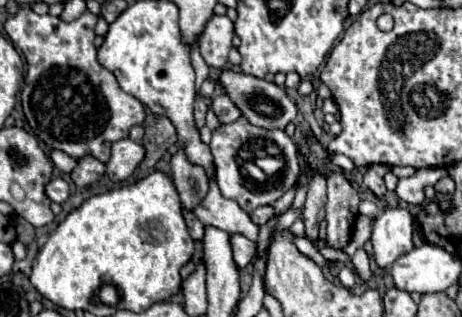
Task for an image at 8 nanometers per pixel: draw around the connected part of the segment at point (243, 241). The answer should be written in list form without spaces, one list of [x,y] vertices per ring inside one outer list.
[[[232,234],[230,236],[230,246],[232,246],[232,252],[234,252],[234,262],[238,268],[244,268],[248,262],[254,260],[256,256],[256,242],[248,240],[246,236],[242,234]]]

